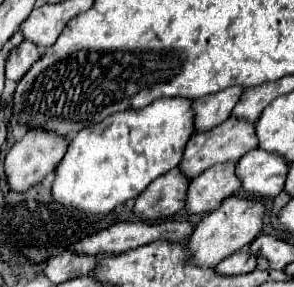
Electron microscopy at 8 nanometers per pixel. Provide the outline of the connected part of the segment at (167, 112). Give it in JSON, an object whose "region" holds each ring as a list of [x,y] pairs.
{"region":[[[160,98],[148,104],[144,110],[124,110],[104,118],[104,122],[88,126],[76,134],[70,142],[66,156],[56,168],[56,180],[52,196],[56,202],[68,208],[84,210],[90,214],[106,214],[130,198],[136,198],[152,180],[176,168],[182,160],[184,148],[194,134],[194,110],[188,98]]]}

